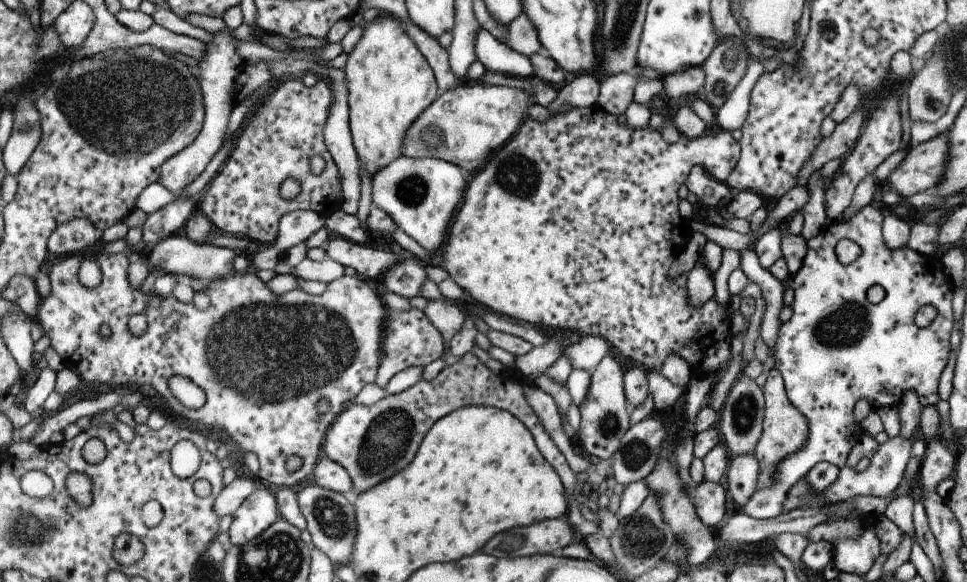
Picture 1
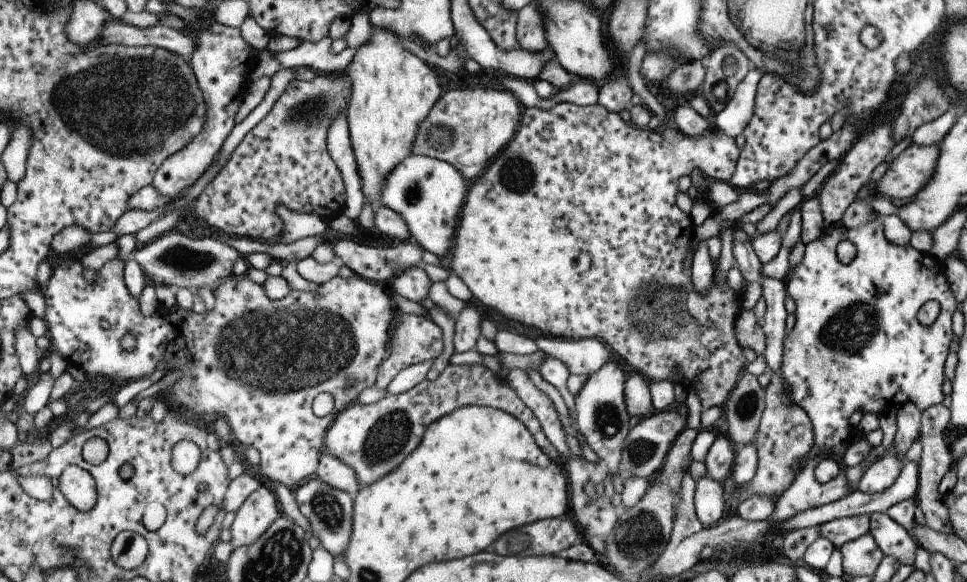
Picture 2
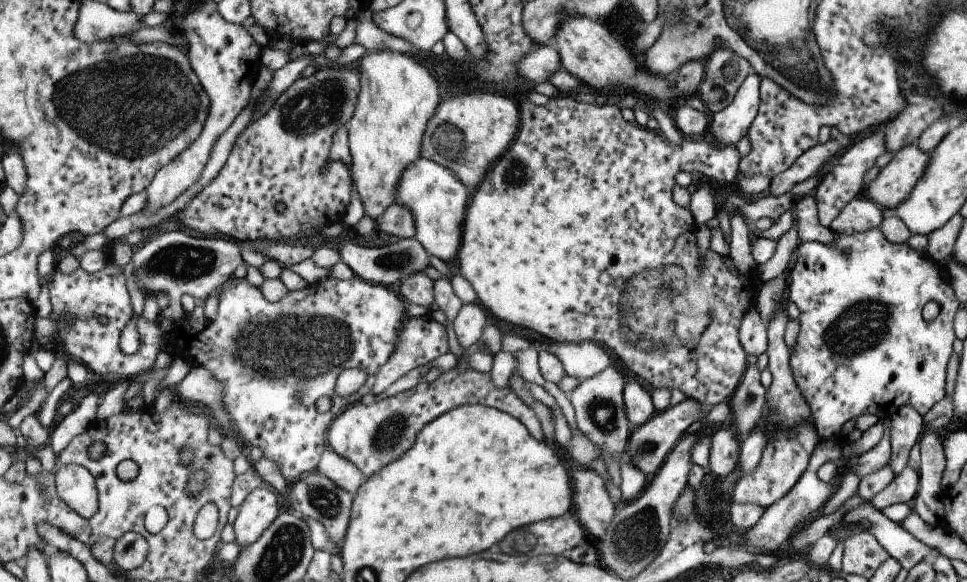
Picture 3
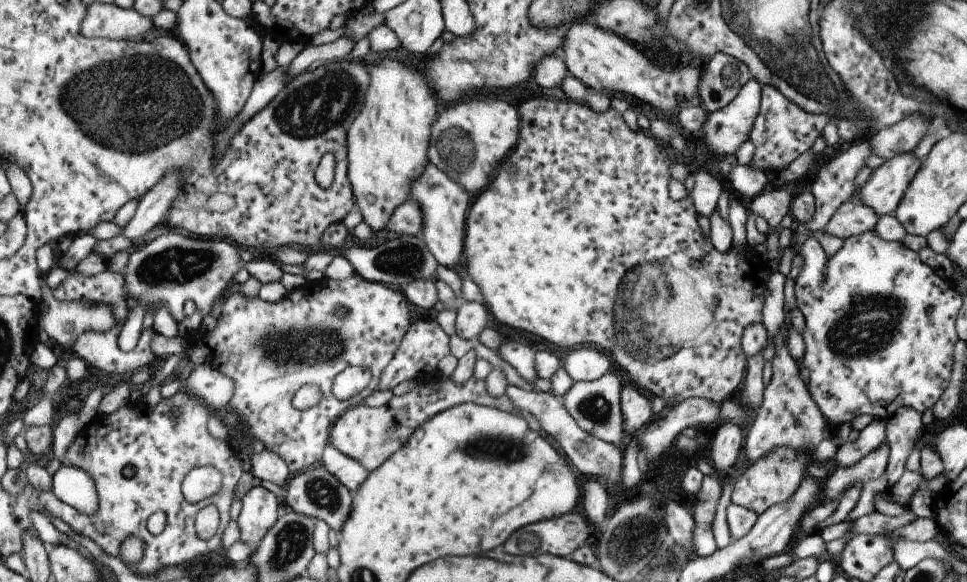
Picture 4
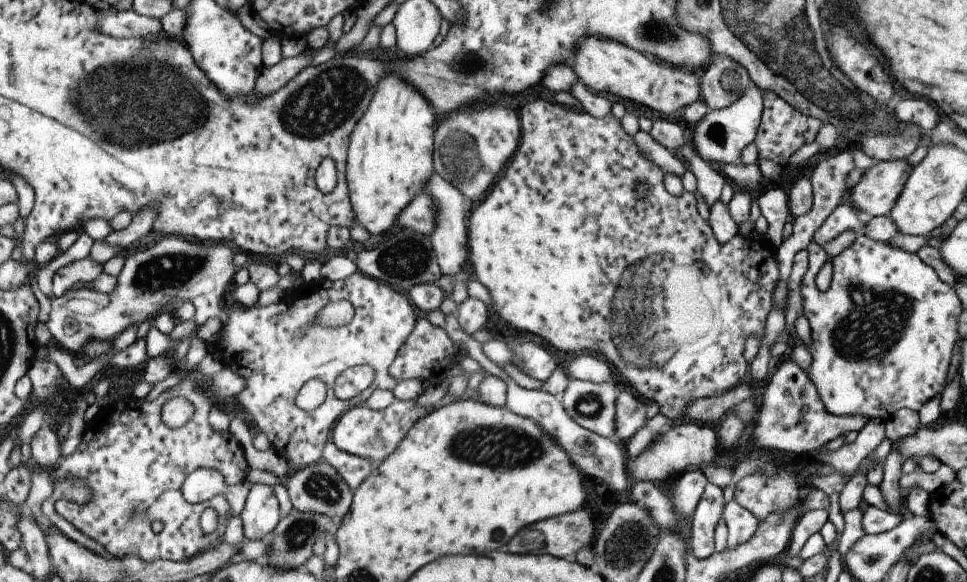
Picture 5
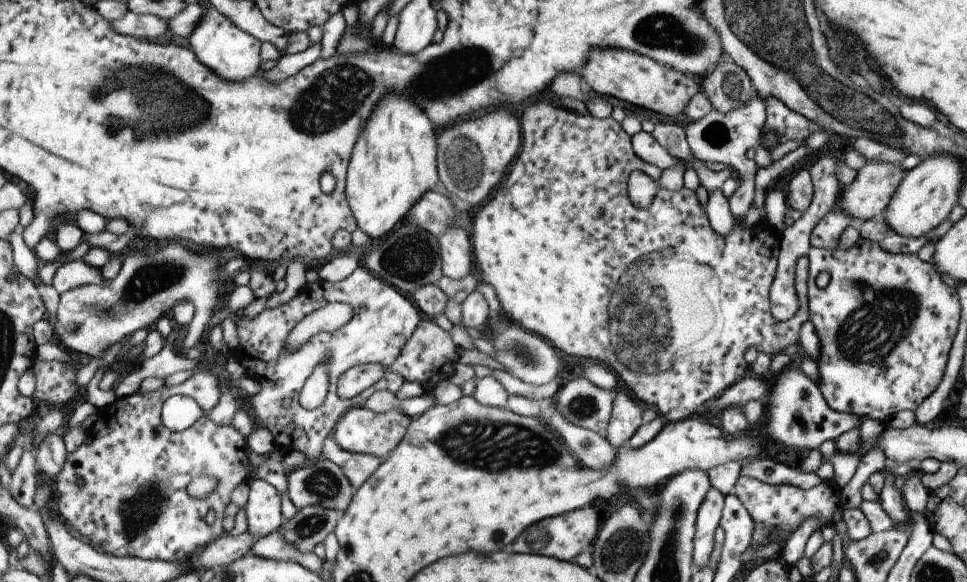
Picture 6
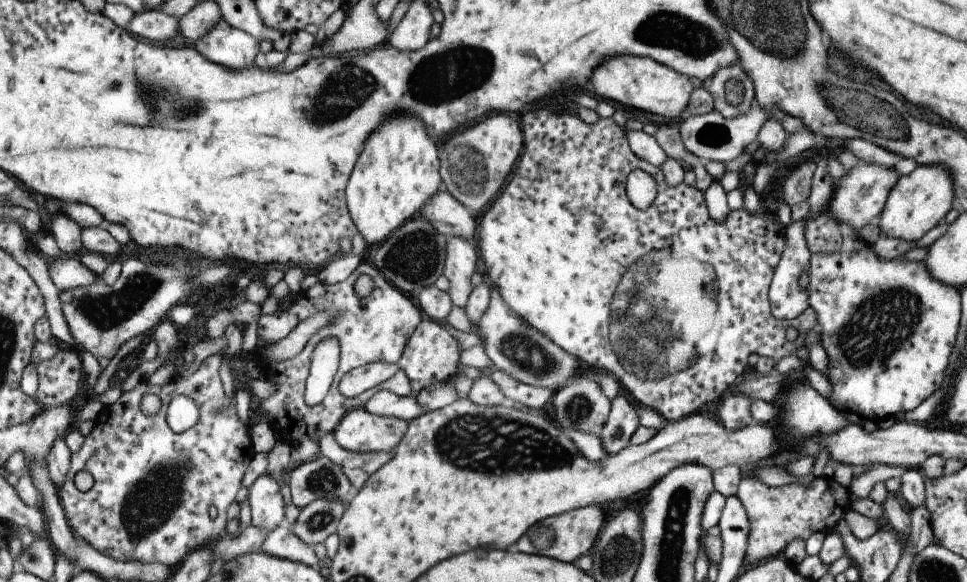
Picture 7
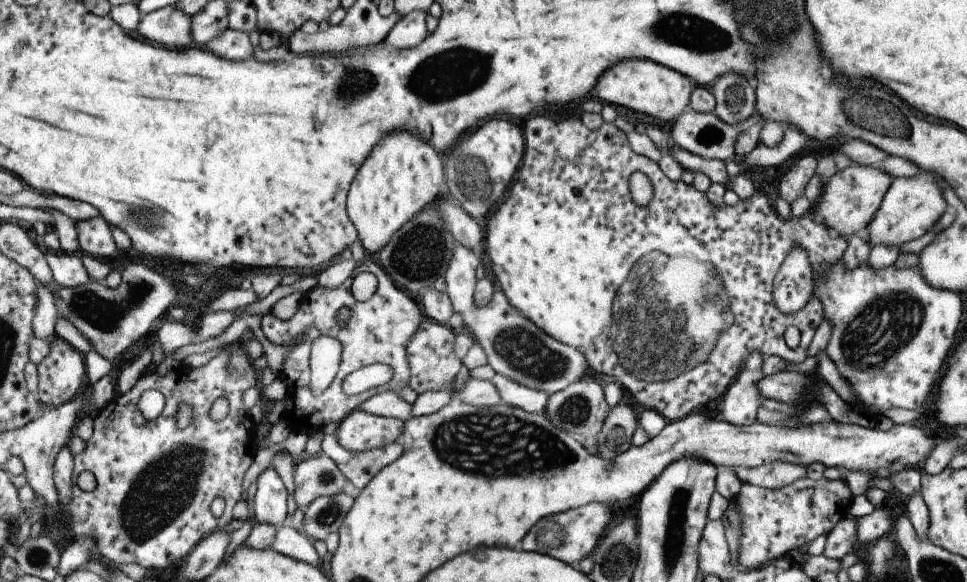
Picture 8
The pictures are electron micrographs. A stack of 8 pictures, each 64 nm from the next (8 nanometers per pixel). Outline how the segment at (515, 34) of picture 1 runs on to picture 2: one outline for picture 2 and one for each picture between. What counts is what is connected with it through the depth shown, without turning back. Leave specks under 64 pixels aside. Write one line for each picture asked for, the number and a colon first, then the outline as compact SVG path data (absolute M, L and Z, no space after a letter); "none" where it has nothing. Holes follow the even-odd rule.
2: M531 2L523 10L519 10L521 20L519 20L519 40L523 50L533 50L533 52L543 52L549 42L545 38L545 14L541 12L539 4Z

